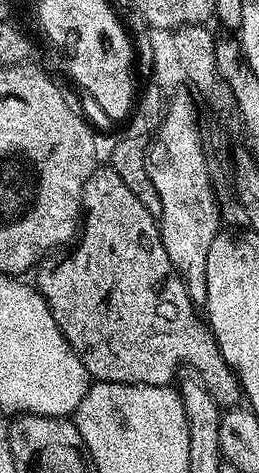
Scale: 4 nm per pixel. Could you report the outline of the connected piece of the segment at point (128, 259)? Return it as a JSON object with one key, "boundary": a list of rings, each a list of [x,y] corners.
{"boundary":[[[108,165],[95,166],[82,187],[82,210],[84,218],[80,223],[78,248],[55,267],[39,266],[36,286],[46,298],[60,333],[80,357],[91,380],[165,387],[175,382],[174,374],[181,367],[190,366],[194,370],[191,372],[212,393],[219,408],[237,408],[243,398],[237,374],[224,361],[218,342],[210,331],[210,324],[190,300],[185,281],[169,260],[161,241],[159,220],[154,219],[144,205],[140,205],[136,193],[132,193],[132,189],[124,185],[120,173]]]}

